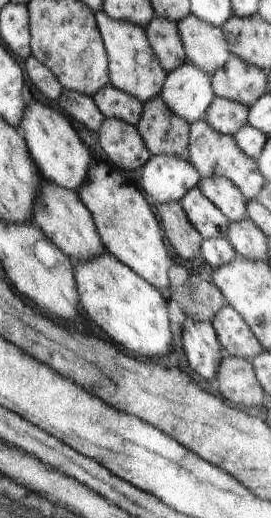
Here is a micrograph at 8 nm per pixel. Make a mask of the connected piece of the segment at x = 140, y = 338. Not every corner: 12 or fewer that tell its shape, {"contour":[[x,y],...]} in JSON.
{"contour":[[112,253],[73,262],[80,309],[127,351],[173,349],[161,292]]}

